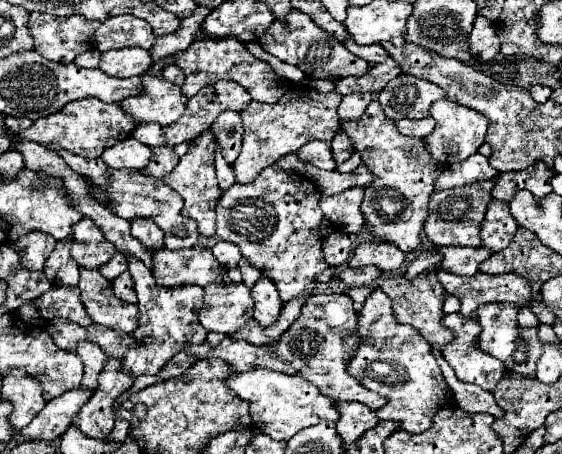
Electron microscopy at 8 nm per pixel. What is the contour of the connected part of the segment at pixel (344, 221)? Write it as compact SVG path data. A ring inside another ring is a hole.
M353 187L341 195L333 197L321 197L319 207L323 211L323 217L331 223L337 225L341 231L353 235L363 227L363 217L361 217L361 199L363 199L363 187Z

